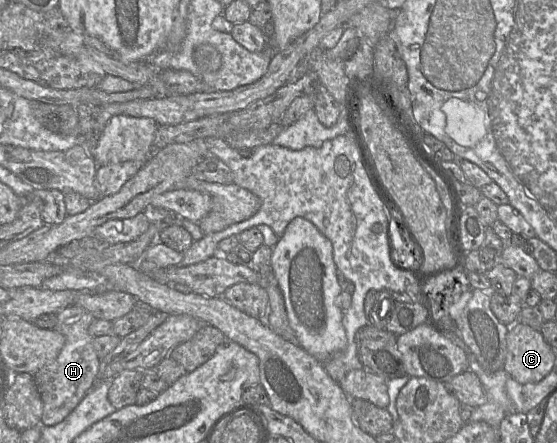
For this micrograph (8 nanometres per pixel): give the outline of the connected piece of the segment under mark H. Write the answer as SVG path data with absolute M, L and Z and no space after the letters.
M78 305L66 307L57 315L55 329L64 335L65 344L54 361L34 374L43 402L41 426L53 426L63 421L100 380L103 367L93 347L94 338L88 331L95 317Z

